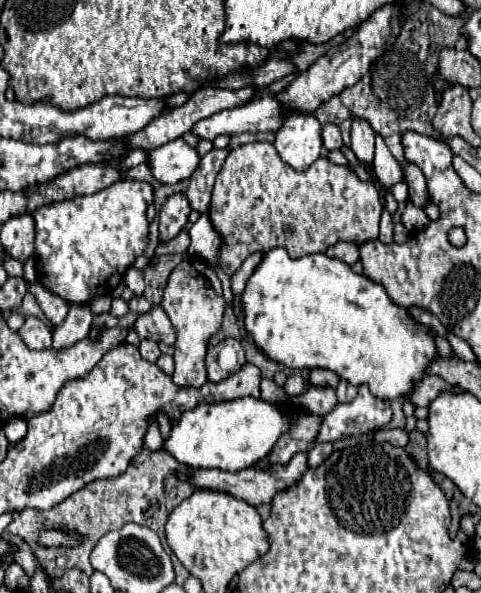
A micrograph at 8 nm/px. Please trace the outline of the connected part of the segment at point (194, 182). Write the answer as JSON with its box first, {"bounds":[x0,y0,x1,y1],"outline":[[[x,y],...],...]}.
{"bounds":[185,149,231,213],"outline":[[[211,149],[201,163],[197,165],[197,171],[191,175],[189,179],[189,187],[185,191],[189,205],[193,209],[197,209],[199,213],[207,213],[209,211],[209,203],[211,203],[211,191],[213,191],[213,183],[215,177],[223,165],[223,161],[227,159],[231,149]]]}

